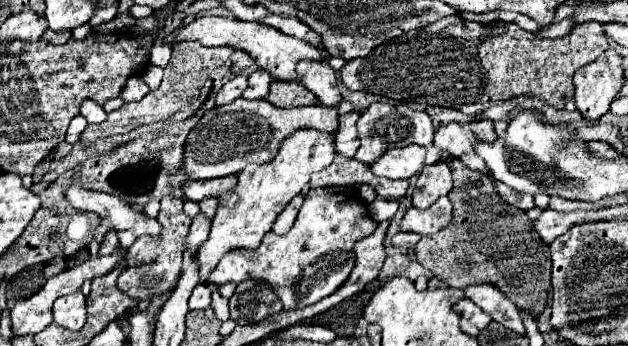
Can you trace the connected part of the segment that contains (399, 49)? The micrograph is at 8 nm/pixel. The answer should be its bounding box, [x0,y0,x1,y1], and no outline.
[339,17,607,115]

